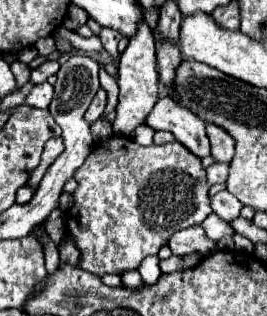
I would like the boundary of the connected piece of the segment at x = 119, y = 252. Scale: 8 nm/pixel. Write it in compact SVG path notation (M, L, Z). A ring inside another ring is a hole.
M112 136L92 148L86 164L74 172L74 180L78 182L78 188L72 192L72 208L64 212L66 232L82 252L78 266L92 274L124 274L128 270L136 270L146 256L158 254L176 230L202 224L212 212L208 200L210 188L202 162L188 152L188 148L182 148L180 142L162 146L152 144L144 148L130 138Z

